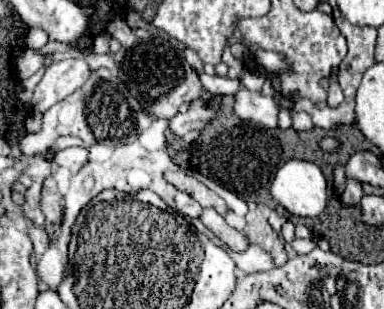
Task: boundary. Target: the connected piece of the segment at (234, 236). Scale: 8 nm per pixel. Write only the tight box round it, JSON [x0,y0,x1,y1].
[199,208,247,252]

